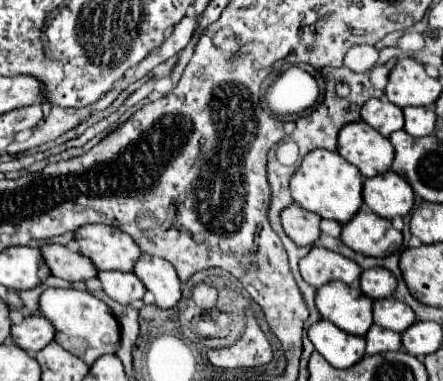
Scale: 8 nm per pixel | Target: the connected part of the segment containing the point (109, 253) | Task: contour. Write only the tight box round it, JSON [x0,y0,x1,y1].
[74,224,140,272]

